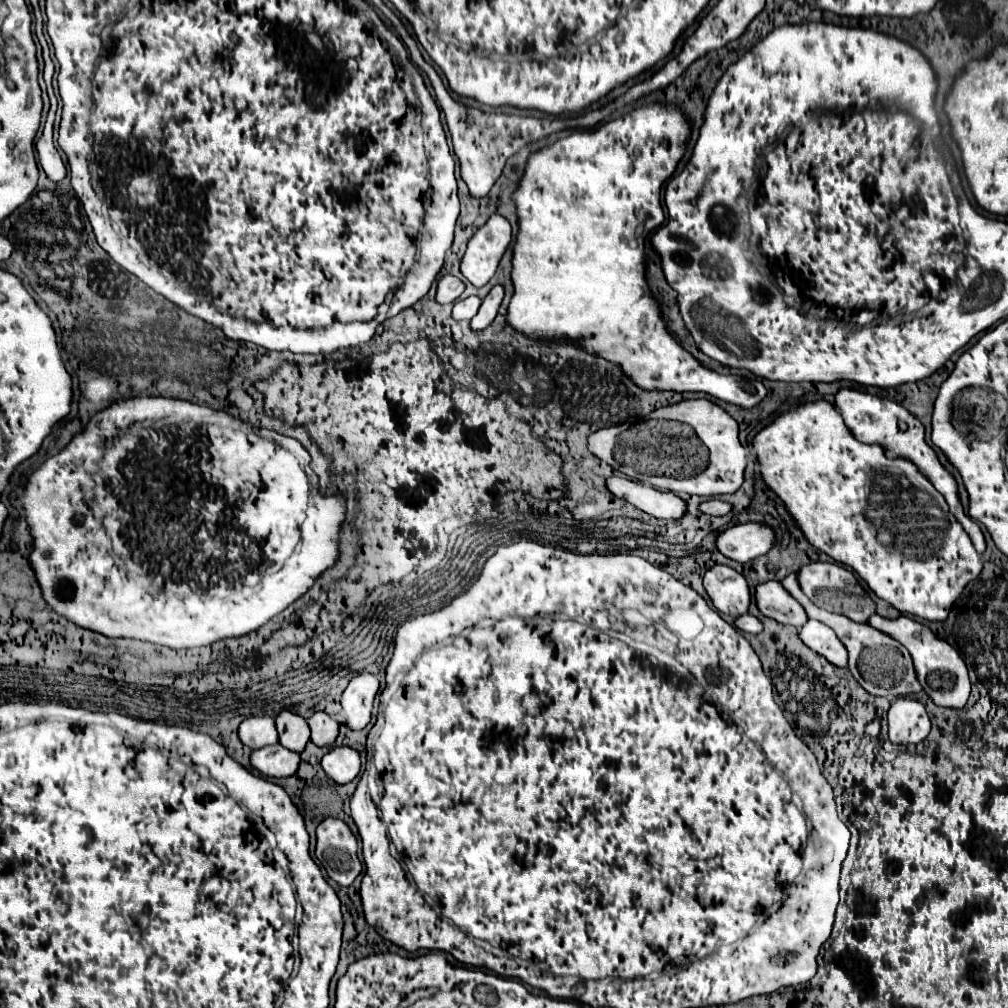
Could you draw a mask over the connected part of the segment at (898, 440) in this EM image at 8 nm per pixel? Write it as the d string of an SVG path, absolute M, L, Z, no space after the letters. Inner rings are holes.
M842 388L838 394L836 394L836 408L838 412L842 414L844 418L844 424L848 426L848 430L854 434L854 438L858 442L866 442L866 444L878 444L884 448L886 456L894 458L904 458L904 460L910 460L932 484L934 488L946 498L948 506L950 506L950 512L956 516L956 520L962 524L962 528L966 530L966 534L970 536L974 548L978 554L984 552L986 548L986 542L984 542L984 536L978 528L978 524L968 518L964 514L964 508L960 504L960 498L958 498L958 490L956 490L956 482L954 478L944 470L944 466L938 462L936 458L936 452L926 444L924 440L924 426L920 424L918 418L914 418L906 408L902 408L900 404L896 402L890 402L890 400L884 400L884 398L877 395L866 394L866 392L858 392L855 388Z

